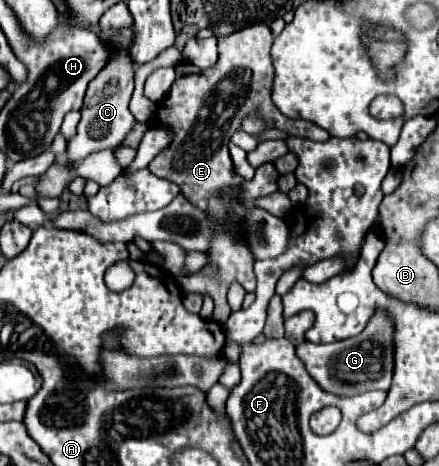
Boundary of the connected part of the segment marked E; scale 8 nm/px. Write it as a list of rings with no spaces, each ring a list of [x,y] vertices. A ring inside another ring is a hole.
[[[253,24],[249,28],[239,30],[237,34],[225,36],[219,40],[219,60],[213,68],[209,70],[201,70],[189,62],[179,62],[175,66],[175,82],[167,94],[167,100],[163,100],[155,112],[155,118],[159,124],[167,124],[171,134],[173,134],[173,142],[161,150],[161,154],[157,154],[157,158],[153,158],[153,162],[149,162],[149,172],[155,174],[157,178],[167,178],[171,182],[175,182],[181,192],[185,194],[185,198],[189,198],[189,202],[193,202],[193,206],[197,208],[205,208],[205,212],[209,214],[209,220],[213,222],[213,238],[211,238],[211,246],[205,252],[209,256],[207,266],[215,268],[213,274],[199,270],[195,274],[189,276],[189,284],[183,284],[183,292],[201,292],[201,294],[209,294],[215,302],[215,312],[213,312],[213,320],[217,320],[219,324],[225,324],[229,318],[229,306],[225,300],[225,294],[229,290],[229,286],[233,282],[241,284],[246,292],[255,292],[256,277],[253,272],[253,254],[249,254],[249,244],[245,242],[243,236],[243,228],[241,222],[247,218],[247,214],[255,208],[255,200],[269,196],[273,192],[277,192],[277,170],[273,168],[257,168],[253,180],[243,180],[237,172],[233,172],[233,162],[229,158],[229,140],[231,136],[241,128],[241,122],[245,118],[245,114],[253,114],[253,110],[261,110],[261,118],[265,118],[265,126],[269,128],[277,128],[283,130],[290,136],[299,138],[309,138],[309,140],[329,140],[331,134],[319,126],[315,126],[313,122],[305,122],[305,120],[291,120],[287,116],[283,116],[277,106],[271,102],[271,84],[273,84],[273,64],[271,64],[271,50],[273,44],[273,34],[265,24]]]

